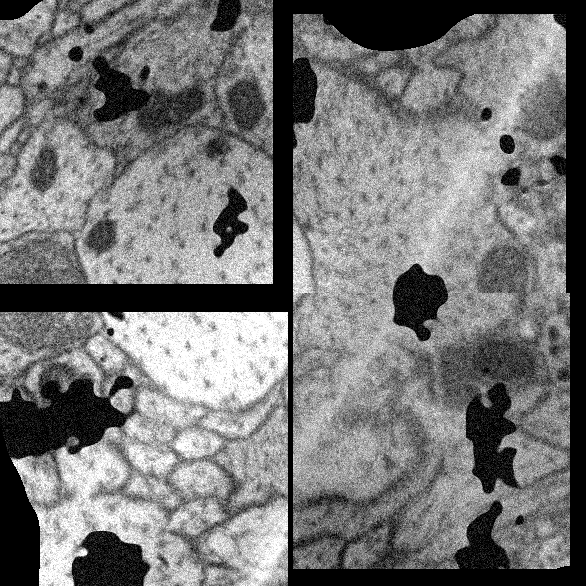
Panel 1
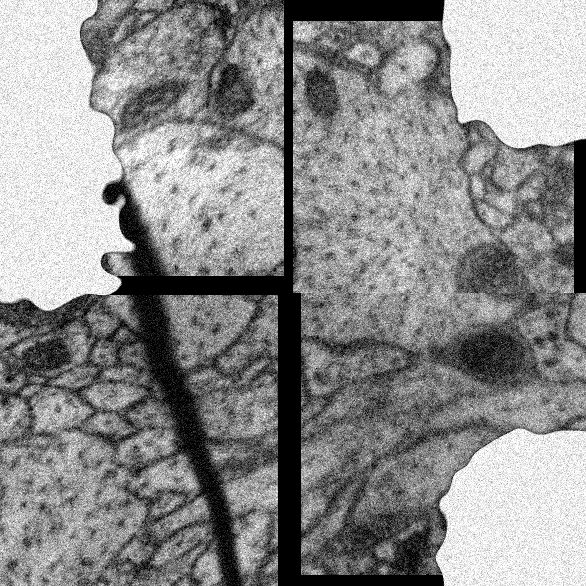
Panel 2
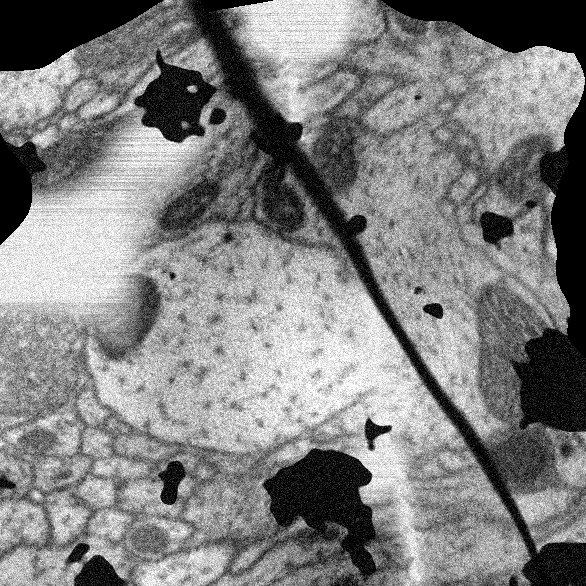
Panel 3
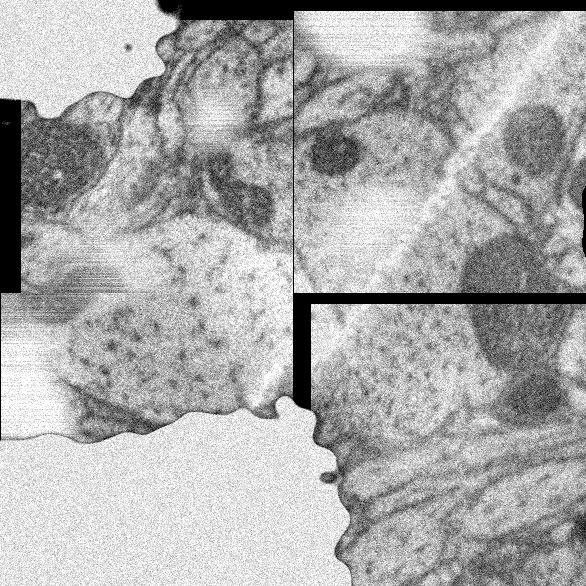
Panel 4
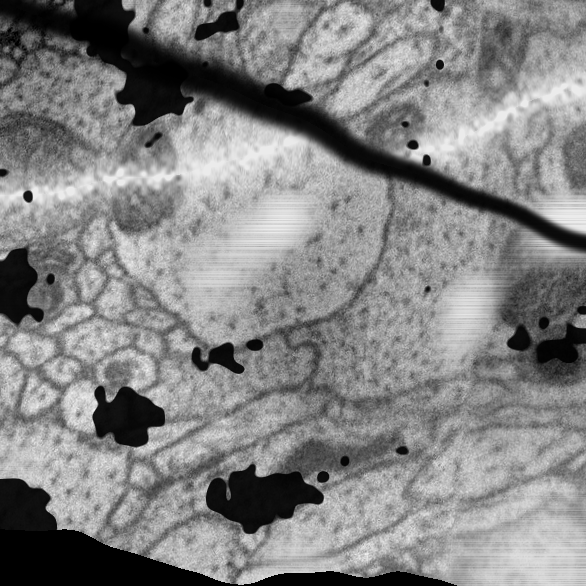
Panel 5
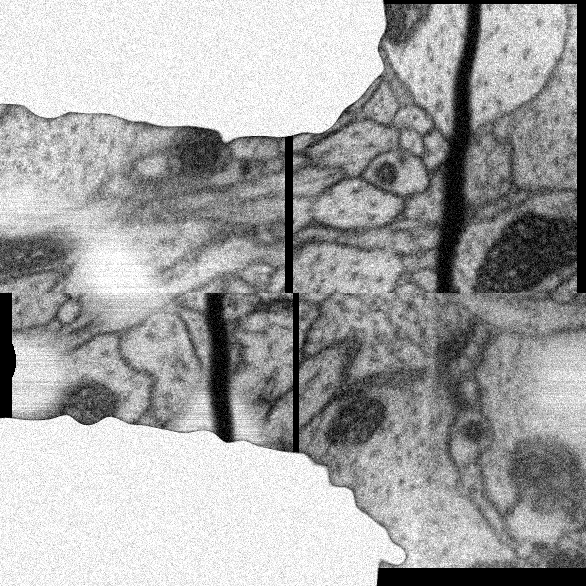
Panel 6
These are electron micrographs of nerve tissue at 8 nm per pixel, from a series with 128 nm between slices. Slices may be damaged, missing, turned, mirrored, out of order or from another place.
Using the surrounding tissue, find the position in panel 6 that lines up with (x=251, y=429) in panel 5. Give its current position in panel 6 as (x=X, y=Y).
(x=474, y=218)

